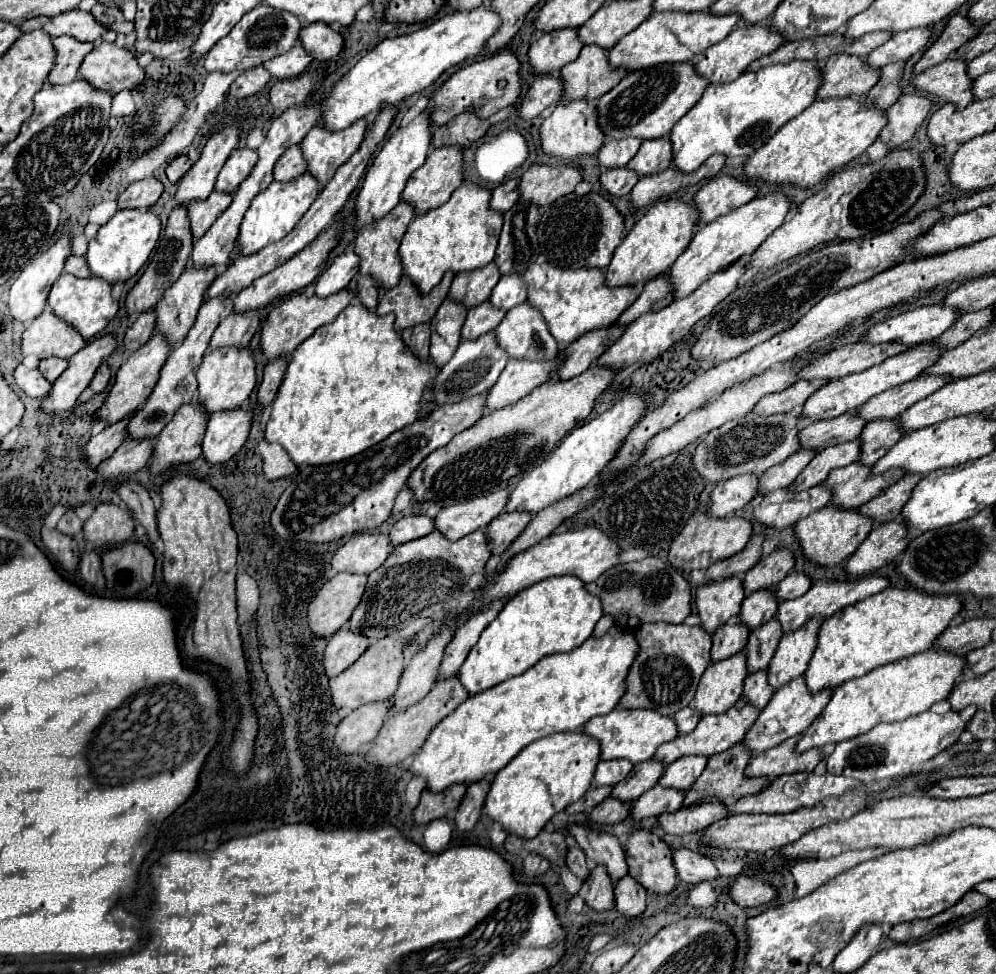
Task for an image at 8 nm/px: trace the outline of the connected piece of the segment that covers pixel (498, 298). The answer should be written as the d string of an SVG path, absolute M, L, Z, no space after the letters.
M504 275L488 299L492 307L502 311L510 311L512 307L518 307L524 301L526 301L526 285L520 275Z

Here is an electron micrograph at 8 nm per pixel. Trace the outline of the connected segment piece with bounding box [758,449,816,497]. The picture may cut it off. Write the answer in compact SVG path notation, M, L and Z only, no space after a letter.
M800 449L794 455L790 455L784 463L764 471L764 475L758 477L758 483L760 483L758 497L764 497L764 495L768 495L768 493L772 493L776 489L786 489L796 479L796 475L804 469L804 465L810 463L810 459L814 455L816 453L812 453L812 451Z

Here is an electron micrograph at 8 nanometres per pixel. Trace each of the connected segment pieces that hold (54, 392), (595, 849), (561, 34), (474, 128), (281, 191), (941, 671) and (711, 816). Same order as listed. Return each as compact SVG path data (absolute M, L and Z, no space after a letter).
M106 335L88 343L84 349L72 355L68 359L68 369L60 375L60 379L52 383L50 393L42 399L42 411L60 413L72 409L76 405L78 395L92 381L98 365L114 351L114 347L116 341L112 339L112 335Z
M572 825L568 831L574 835L576 843L584 851L590 865L604 865L606 867L612 885L616 885L620 881L620 877L628 875L626 853L614 835L602 833L598 829L578 827L578 825Z
M562 29L544 33L528 49L530 73L548 75L560 71L566 63L574 61L582 49L582 43L576 37L576 29Z
M466 111L454 117L448 125L442 125L432 133L432 147L438 149L438 147L456 145L456 147L466 149L470 143L478 141L486 133L488 127L490 127L488 121L478 119L474 113Z
M304 173L298 179L292 179L288 183L272 183L266 191L256 195L238 231L236 243L238 243L240 255L256 253L266 245L284 239L294 229L294 225L302 219L302 215L308 211L308 207L314 203L316 197L318 197L318 183L310 173Z
M928 649L908 659L876 667L864 677L850 679L848 683L842 683L834 689L830 703L798 739L796 753L818 749L828 743L842 743L854 739L856 735L864 735L864 731L870 731L872 727L876 727L876 723L894 723L910 715L928 711L932 703L944 701L950 695L954 683L960 679L962 673L962 657L950 655L946 651Z
M706 799L690 807L682 807L674 813L660 815L658 825L664 829L664 833L688 835L694 831L702 831L714 821L720 821L724 817L726 817L724 803L720 803L718 799Z

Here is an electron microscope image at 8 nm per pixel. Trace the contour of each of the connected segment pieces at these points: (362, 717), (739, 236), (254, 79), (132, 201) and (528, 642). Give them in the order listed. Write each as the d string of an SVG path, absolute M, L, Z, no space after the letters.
M390 701L366 703L362 707L354 709L336 727L334 747L348 755L364 749L378 735L388 711L390 711Z
M774 191L766 197L756 197L750 203L742 205L740 209L734 209L732 213L722 215L720 219L700 227L694 233L690 245L684 249L684 253L668 269L666 281L672 287L674 299L682 299L684 295L690 295L706 279L710 279L714 273L720 273L720 271L728 269L736 259L740 259L744 255L752 255L760 247L760 243L774 229L778 229L782 225L788 209L790 209L788 199L780 191Z
M258 65L254 69L248 69L248 71L242 71L234 83L230 85L228 89L228 97L234 97L234 99L244 99L244 97L250 97L250 95L256 95L258 91L262 91L266 87L266 83L270 81L270 75L268 71Z
M154 177L130 183L126 191L118 197L118 209L148 209L162 195L162 183Z
M564 575L544 579L528 587L524 593L520 591L502 607L498 617L480 633L478 643L472 647L468 659L458 671L458 679L470 695L486 691L510 677L522 675L538 663L540 657L576 649L592 635L592 629L600 617L600 599L596 595L588 595L578 577Z

